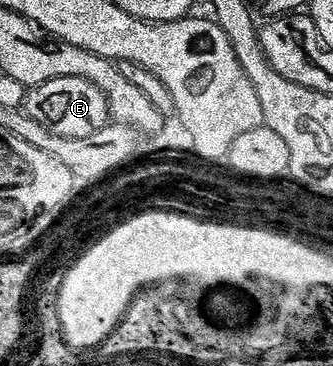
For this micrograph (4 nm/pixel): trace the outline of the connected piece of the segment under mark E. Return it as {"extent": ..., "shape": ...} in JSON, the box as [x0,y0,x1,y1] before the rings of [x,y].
{"extent":[23,79,111,140],"shape":[[[51,79],[50,81],[48,81],[47,83],[43,83],[42,85],[32,86],[32,88],[30,88],[28,92],[26,92],[23,112],[30,119],[34,120],[35,123],[39,123],[43,127],[45,127],[49,133],[54,133],[57,136],[61,136],[63,140],[85,140],[89,136],[95,135],[95,133],[100,131],[100,129],[110,124],[111,121],[109,115],[109,104],[107,103],[107,99],[105,98],[103,93],[99,91],[97,87],[95,87],[93,83],[87,83],[87,79]]]}

